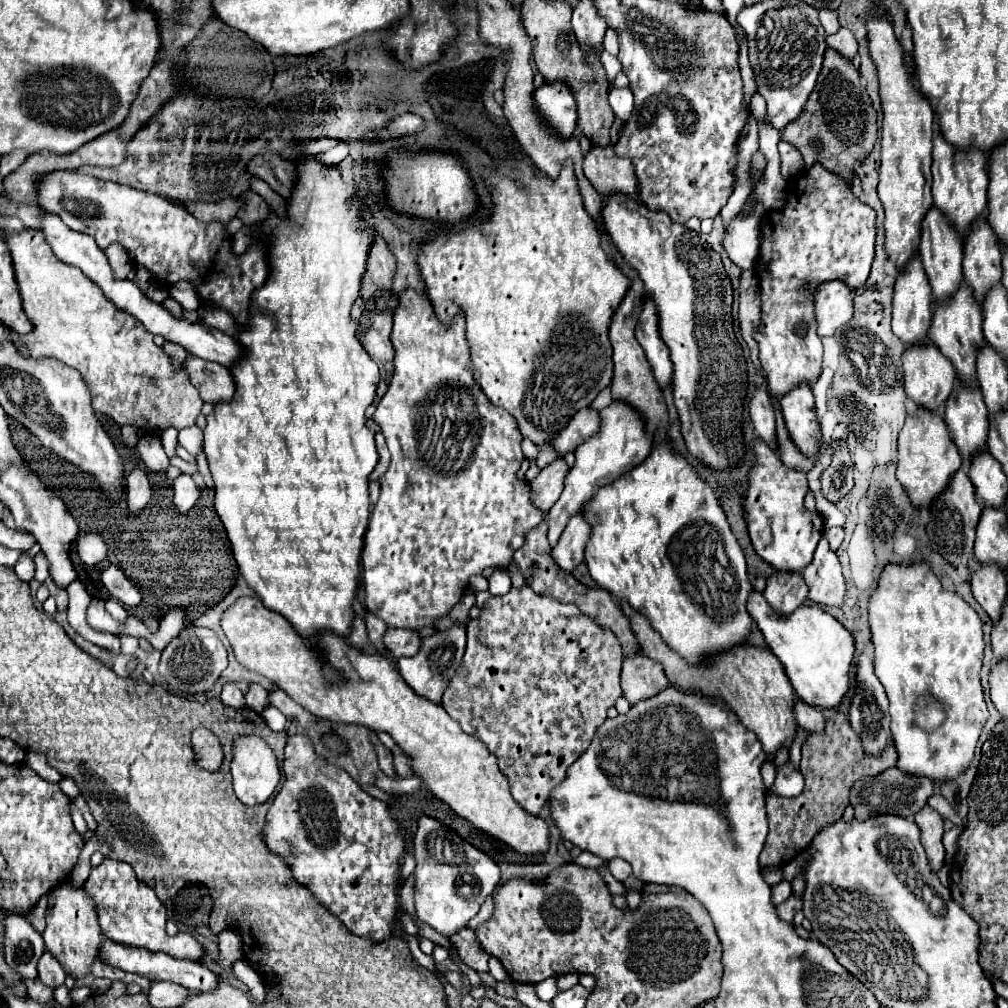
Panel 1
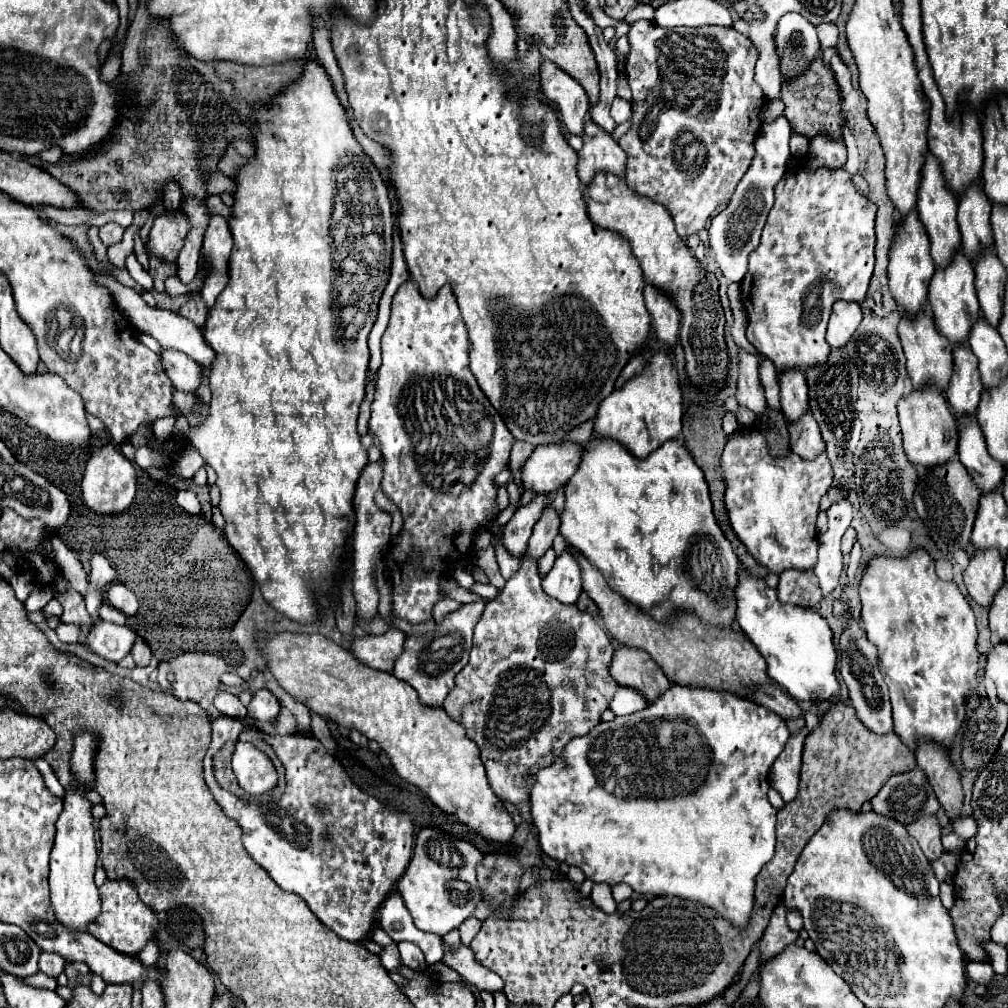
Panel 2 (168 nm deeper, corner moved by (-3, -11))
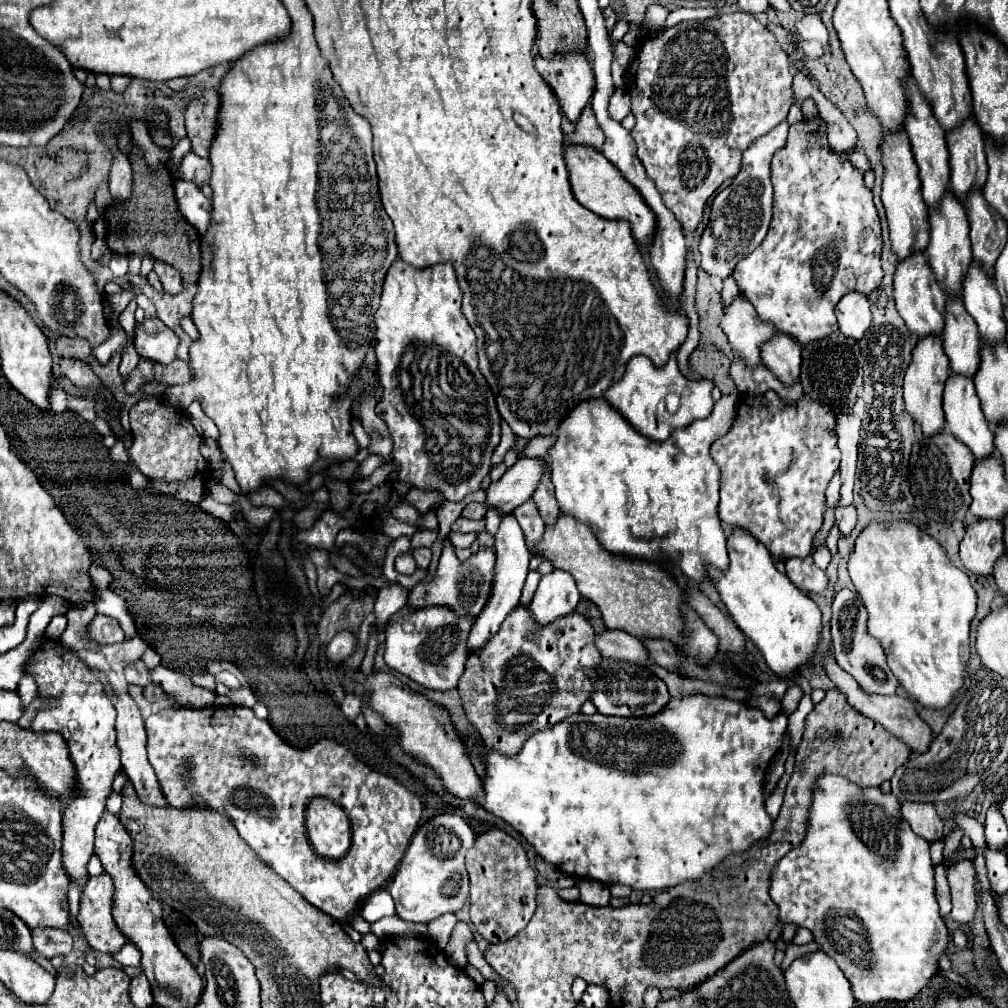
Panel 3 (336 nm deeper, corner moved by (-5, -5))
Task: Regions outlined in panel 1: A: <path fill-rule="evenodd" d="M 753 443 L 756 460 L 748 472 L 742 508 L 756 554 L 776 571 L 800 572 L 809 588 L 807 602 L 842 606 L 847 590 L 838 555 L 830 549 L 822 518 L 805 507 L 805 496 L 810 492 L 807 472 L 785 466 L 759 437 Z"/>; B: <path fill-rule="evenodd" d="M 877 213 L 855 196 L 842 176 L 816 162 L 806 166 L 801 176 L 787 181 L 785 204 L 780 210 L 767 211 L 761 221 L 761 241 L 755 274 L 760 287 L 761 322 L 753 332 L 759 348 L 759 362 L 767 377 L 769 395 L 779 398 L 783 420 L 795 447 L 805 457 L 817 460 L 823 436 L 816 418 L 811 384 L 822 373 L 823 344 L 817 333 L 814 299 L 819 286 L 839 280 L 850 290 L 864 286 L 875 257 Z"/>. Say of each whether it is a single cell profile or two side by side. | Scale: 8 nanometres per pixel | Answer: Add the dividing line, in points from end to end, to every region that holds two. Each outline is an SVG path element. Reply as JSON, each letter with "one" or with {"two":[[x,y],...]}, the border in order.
{"A":{"two":[[823,533],[819,537],[812,557],[802,572]]},"B":{"two":[[810,385],[807,382],[801,382],[779,399]]}}

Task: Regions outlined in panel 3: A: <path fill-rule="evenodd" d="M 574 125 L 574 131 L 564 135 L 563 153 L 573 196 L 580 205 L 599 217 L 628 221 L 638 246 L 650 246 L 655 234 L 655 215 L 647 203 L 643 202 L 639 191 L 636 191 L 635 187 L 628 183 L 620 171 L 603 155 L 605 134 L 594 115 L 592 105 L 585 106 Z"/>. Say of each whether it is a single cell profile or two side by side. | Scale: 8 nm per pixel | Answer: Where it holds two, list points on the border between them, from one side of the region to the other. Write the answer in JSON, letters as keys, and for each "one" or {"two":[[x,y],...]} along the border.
{"A":{"two":[[564,144],[577,143],[589,145],[601,152]]}}

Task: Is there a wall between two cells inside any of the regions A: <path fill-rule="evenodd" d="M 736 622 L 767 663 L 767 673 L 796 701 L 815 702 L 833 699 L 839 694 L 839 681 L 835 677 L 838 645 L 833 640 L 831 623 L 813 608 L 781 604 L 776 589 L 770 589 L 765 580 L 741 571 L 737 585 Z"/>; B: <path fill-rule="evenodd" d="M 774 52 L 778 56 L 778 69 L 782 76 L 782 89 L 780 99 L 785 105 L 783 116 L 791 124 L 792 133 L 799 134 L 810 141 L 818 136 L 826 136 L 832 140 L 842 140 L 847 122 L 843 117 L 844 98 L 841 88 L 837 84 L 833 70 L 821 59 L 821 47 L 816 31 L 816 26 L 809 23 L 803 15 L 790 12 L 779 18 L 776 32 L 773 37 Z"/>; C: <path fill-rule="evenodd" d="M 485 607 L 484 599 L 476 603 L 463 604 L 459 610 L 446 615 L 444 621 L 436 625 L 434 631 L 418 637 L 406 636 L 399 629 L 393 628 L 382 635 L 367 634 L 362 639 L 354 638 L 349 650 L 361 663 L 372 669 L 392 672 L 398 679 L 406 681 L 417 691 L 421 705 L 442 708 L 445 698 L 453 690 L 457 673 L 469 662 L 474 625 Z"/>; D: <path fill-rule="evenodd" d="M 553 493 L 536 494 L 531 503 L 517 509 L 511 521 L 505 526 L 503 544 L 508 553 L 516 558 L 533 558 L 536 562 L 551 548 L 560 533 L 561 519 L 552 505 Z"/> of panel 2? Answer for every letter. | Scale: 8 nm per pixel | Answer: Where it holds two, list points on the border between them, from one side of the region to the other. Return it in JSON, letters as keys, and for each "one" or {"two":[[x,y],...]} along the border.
{"A":"one","B":{"two":[[820,56],[797,78],[783,83]]},"C":{"two":[[406,636],[403,641],[403,650],[394,662],[392,671]]},"D":{"two":[[551,504],[547,506],[540,519],[532,527],[522,557]]}}

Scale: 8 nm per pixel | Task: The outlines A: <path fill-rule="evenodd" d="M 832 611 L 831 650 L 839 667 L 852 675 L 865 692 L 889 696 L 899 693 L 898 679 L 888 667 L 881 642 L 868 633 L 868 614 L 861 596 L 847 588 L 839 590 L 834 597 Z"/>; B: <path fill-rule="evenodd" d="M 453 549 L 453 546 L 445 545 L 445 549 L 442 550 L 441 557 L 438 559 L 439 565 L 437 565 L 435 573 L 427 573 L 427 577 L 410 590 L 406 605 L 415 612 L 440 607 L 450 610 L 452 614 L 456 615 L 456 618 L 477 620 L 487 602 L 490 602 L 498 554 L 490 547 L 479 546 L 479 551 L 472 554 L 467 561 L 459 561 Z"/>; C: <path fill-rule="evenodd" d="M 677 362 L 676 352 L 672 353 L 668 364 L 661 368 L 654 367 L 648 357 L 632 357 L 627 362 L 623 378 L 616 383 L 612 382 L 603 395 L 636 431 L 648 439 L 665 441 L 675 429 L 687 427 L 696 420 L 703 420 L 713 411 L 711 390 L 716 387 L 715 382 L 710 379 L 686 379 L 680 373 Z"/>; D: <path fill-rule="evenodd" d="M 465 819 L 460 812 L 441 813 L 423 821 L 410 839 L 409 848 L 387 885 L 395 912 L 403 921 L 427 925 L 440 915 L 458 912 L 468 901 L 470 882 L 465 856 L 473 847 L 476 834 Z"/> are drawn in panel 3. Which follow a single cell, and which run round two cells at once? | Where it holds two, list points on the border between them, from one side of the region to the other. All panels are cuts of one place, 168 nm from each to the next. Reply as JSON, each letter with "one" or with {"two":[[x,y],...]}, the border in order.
{"A":"one","B":"one","C":"one","D":"one"}

